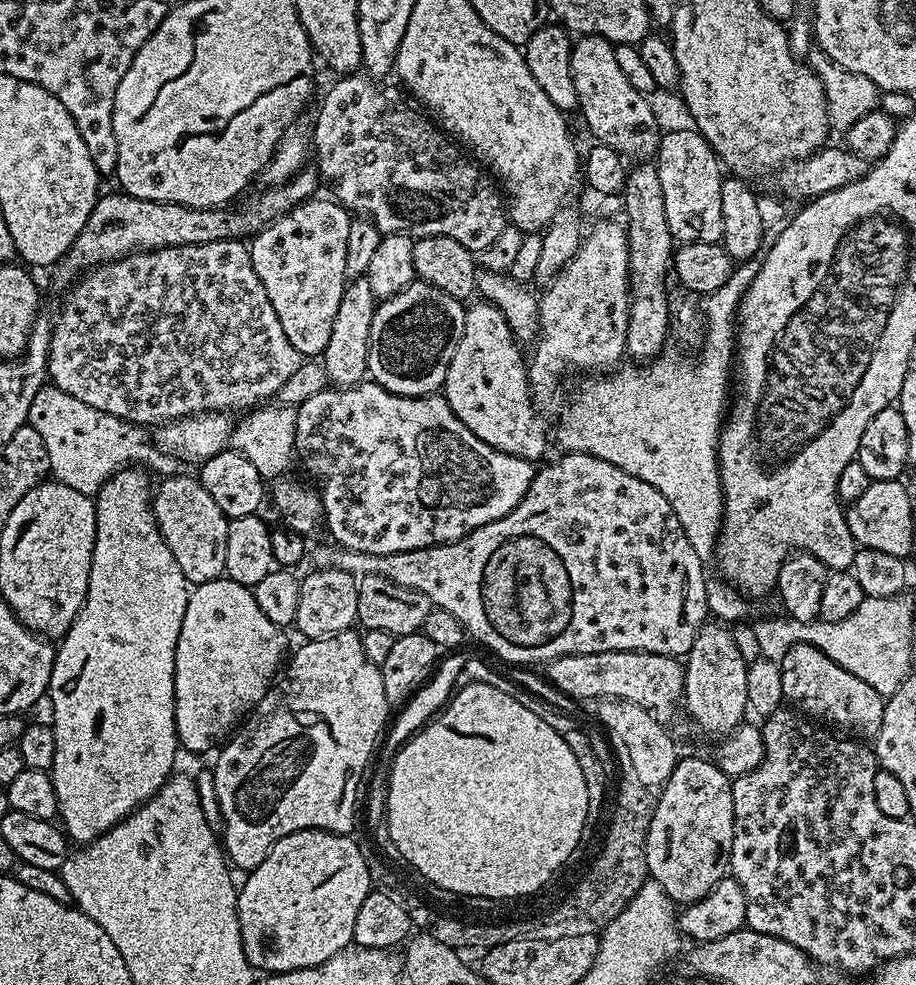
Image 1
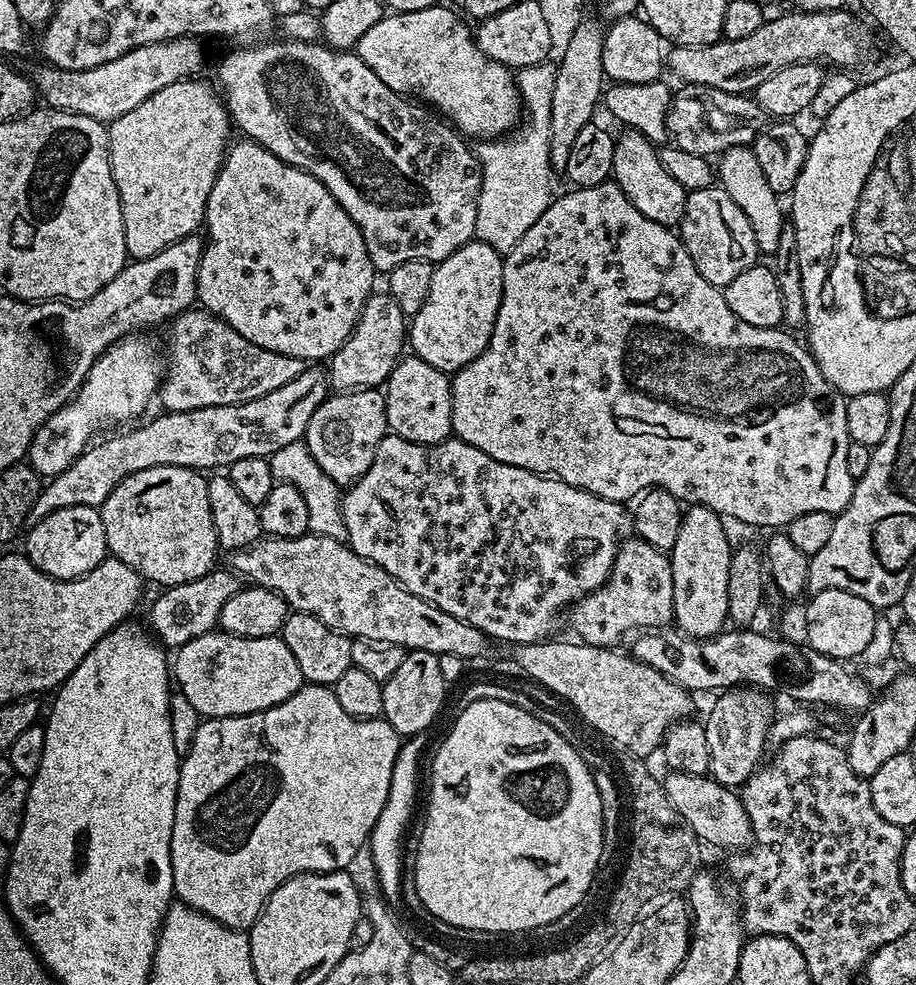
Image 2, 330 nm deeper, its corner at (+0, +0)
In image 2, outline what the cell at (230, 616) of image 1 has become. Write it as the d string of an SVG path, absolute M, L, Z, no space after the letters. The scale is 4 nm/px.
M213 630L202 634L198 638L194 638L190 642L186 642L174 652L174 680L178 683L178 690L186 698L190 698L194 710L198 710L201 717L215 718L217 716L245 716L246 714L254 714L261 712L267 708L278 706L282 702L286 702L286 698L290 698L296 691L304 687L306 681L302 670L298 670L298 662L294 658L294 654L290 654L290 646L286 646L286 642L280 636L267 636L266 638L246 638L245 636L235 636L223 630Z

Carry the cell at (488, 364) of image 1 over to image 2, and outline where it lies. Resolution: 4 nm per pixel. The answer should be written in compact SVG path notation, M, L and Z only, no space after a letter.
M475 238L466 246L454 250L450 258L439 261L433 267L430 294L422 310L418 310L418 314L410 320L410 348L418 358L422 358L422 362L430 362L430 366L454 374L474 362L474 358L486 350L494 322L498 318L498 306L502 302L503 269L504 256Z

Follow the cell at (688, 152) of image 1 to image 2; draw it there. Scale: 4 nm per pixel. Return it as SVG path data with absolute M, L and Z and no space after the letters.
M719 186L694 190L688 193L684 213L678 225L680 241L686 246L698 274L718 289L724 289L742 270L757 263L758 253L754 242L754 230L746 214L738 210L734 198Z

